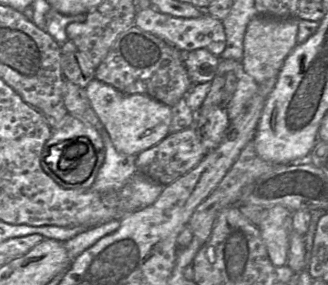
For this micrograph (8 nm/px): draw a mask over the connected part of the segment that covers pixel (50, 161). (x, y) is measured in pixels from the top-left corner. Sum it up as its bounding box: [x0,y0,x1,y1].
[44,137,96,183]

